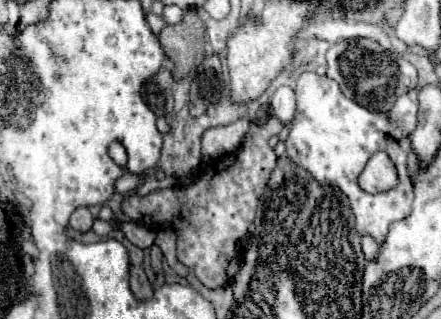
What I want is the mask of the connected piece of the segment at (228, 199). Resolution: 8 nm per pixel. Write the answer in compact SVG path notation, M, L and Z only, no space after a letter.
M270 114L264 124L250 122L242 146L234 154L210 164L194 184L158 190L148 196L128 194L122 202L122 210L146 226L170 226L172 222L172 228L178 232L178 260L192 268L206 288L214 290L226 286L240 264L236 244L254 222L258 196L264 192L266 180L276 164L268 138L278 128L282 128L282 122L274 114Z

